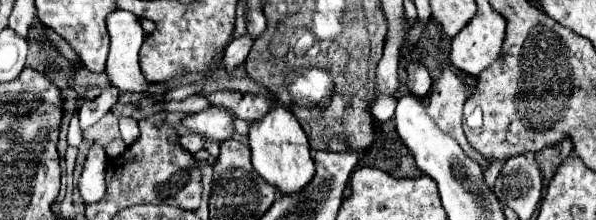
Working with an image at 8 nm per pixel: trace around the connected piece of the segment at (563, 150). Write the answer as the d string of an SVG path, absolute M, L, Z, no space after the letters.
M561 141L559 147L549 147L543 149L539 155L535 155L535 161L541 167L543 173L543 187L547 187L547 183L551 181L551 175L555 175L555 171L559 169L559 165L563 163L563 159L567 159L571 153L571 141Z

